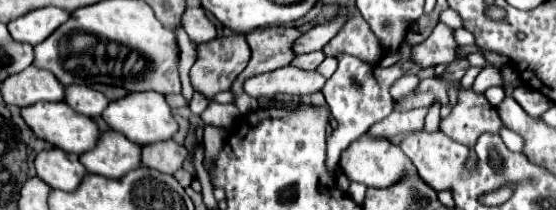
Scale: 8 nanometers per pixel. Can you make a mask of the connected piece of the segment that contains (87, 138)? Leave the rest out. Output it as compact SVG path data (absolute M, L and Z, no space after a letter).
M59 101L59 103L35 103L29 107L23 107L21 117L35 131L35 135L39 135L39 139L43 139L43 141L47 141L63 151L71 151L75 155L81 155L83 151L93 149L97 143L97 137L99 137L99 127L89 117L79 115L77 111L71 111L71 107L67 107L67 103L63 103L63 101Z

